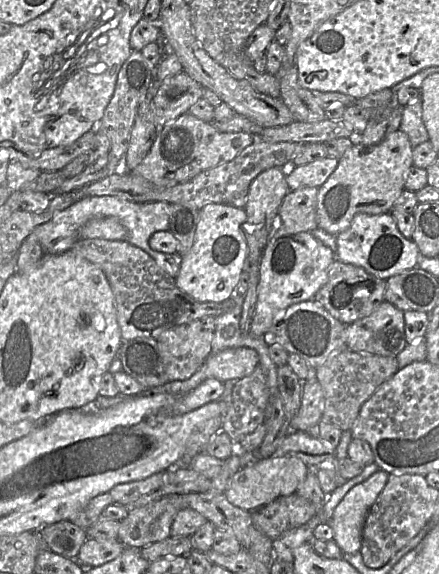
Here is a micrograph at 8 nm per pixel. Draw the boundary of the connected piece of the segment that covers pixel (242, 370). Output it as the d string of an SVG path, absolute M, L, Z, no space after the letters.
M234 347L210 354L203 363L203 367L206 375L205 379L214 378L225 382L249 376L258 364L259 355L254 349L248 347Z

